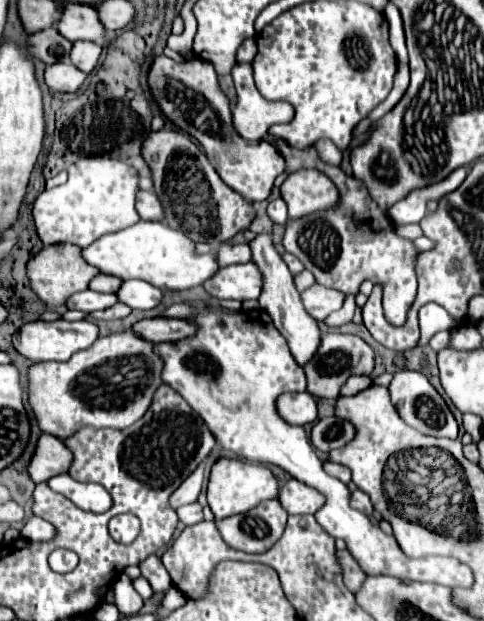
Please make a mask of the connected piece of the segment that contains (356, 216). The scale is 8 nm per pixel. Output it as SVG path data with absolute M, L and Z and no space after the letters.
M272 134L262 136L262 140L274 144L276 150L280 150L286 160L286 170L318 170L334 182L340 194L338 208L330 212L316 212L314 216L302 216L302 220L286 222L282 240L286 252L294 254L306 266L306 270L314 274L316 282L326 288L358 294L358 288L364 280L374 282L374 286L382 284L382 305L386 318L392 324L404 324L406 312L416 296L414 260L420 252L414 248L414 242L396 234L392 220L382 208L378 208L378 204L374 204L374 200L370 200L370 194L366 192L366 184L362 184L362 180L348 176L340 166L326 164L314 146L296 150Z

